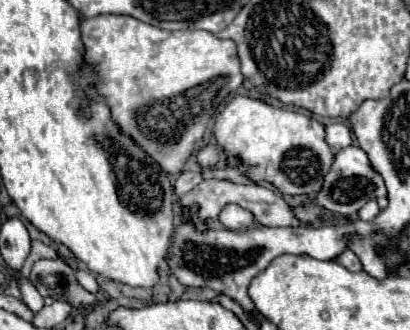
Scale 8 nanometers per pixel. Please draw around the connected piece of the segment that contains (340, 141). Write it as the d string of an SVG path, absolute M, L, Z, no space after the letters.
M331 123L331 125L327 125L325 131L327 131L327 143L335 151L349 147L353 143L353 133L345 123Z

